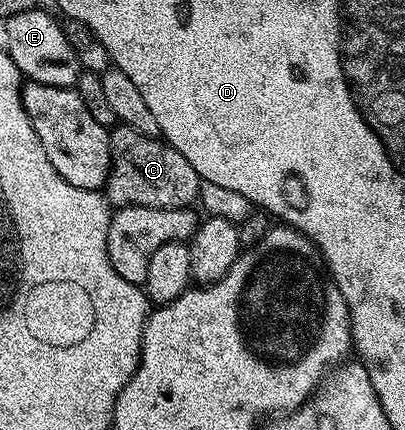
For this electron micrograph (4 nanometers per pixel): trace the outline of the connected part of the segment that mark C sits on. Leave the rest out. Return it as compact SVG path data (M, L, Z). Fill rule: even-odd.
M120 123L110 132L110 151L111 164L104 195L111 206L185 209L199 200L202 182L199 173L180 151L176 151L165 141L144 136L134 128Z

